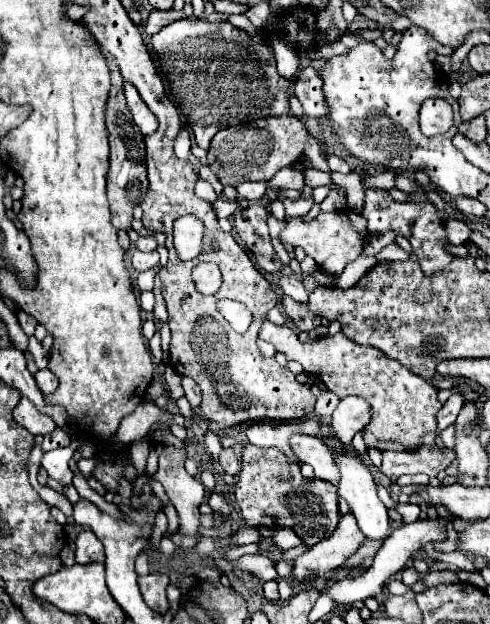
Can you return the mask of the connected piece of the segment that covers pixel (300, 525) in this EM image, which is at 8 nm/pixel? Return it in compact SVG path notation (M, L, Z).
M276 448L242 452L242 470L234 488L234 500L240 514L250 528L282 528L288 526L308 544L314 546L322 538L330 536L340 520L336 486L318 478L306 480L300 474L300 466L292 464Z

